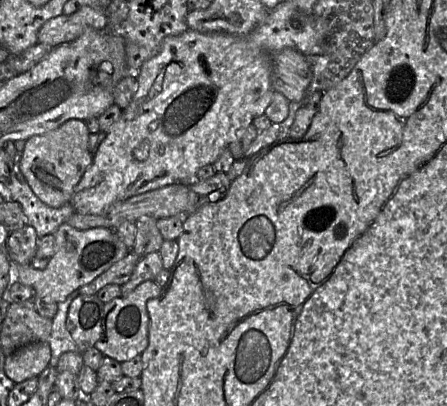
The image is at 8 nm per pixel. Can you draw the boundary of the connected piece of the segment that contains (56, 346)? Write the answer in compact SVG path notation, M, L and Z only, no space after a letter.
M80 288L73 291L65 301L57 303L57 313L52 320L52 331L48 340L51 348L49 366L56 367L60 356L66 352L79 352L66 328L66 319L71 302L79 295Z

